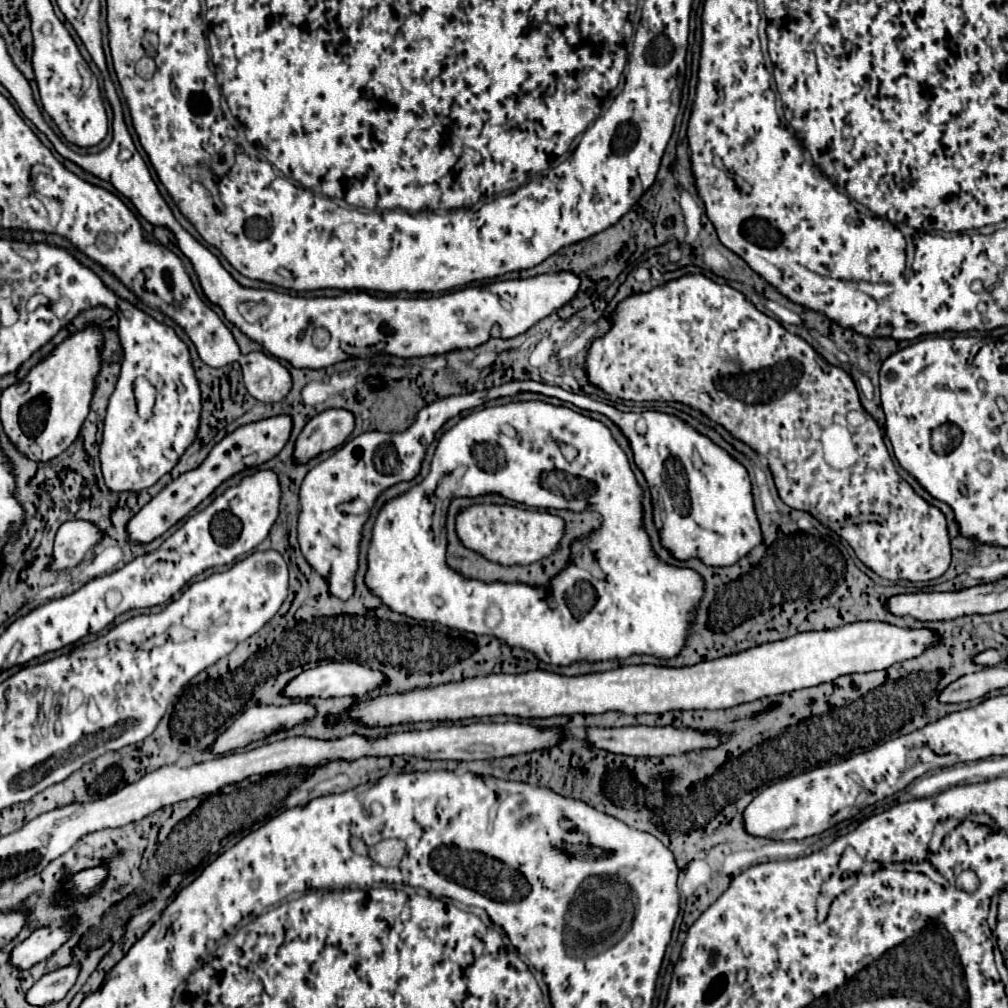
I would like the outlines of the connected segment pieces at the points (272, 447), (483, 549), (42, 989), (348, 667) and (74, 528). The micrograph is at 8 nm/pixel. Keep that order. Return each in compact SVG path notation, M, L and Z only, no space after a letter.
M277 415L277 417L269 417L257 423L249 423L243 425L239 429L235 429L233 433L225 435L207 455L207 459L197 467L191 469L183 475L179 475L177 479L173 479L157 497L153 497L127 525L129 531L129 539L133 543L149 543L153 539L157 539L159 535L163 535L169 527L173 527L175 523L179 523L183 517L187 517L201 501L205 501L223 481L231 479L237 471L243 469L241 459L245 455L255 455L257 461L255 465L267 463L269 459L273 459L283 445L287 443L291 433L291 419L287 415Z
M471 505L457 515L457 535L461 543L495 563L521 565L535 563L559 545L563 535L563 521L541 511L517 509L511 505Z
M71 963L67 967L61 967L61 969L55 969L51 973L45 973L31 989L29 989L29 1003L37 1005L37 1007L45 1007L45 1005L51 1005L55 1001L61 1001L67 991L75 985L77 981L77 975L79 975L79 965L77 963Z
M325 663L319 667L313 667L309 671L303 671L295 679L291 679L285 689L281 691L289 699L305 699L305 697L361 697L367 691L375 689L377 685L383 683L383 675L379 671L369 671L367 667L359 663Z
M85 519L65 521L55 535L51 563L47 565L49 571L67 571L77 567L85 553L95 547L103 539L101 529Z

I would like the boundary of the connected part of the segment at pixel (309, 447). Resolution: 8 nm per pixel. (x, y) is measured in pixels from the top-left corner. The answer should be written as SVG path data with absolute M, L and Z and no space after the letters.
M327 409L315 415L299 433L293 449L295 463L307 463L323 451L341 447L351 435L355 419L345 409Z

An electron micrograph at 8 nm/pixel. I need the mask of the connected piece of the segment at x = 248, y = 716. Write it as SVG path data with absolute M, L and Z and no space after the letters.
M303 701L285 707L249 707L241 717L233 721L231 727L227 727L215 737L215 741L209 745L209 751L215 755L223 755L233 749L241 749L253 741L265 739L275 731L289 729L305 719L311 719L313 715L315 709Z

